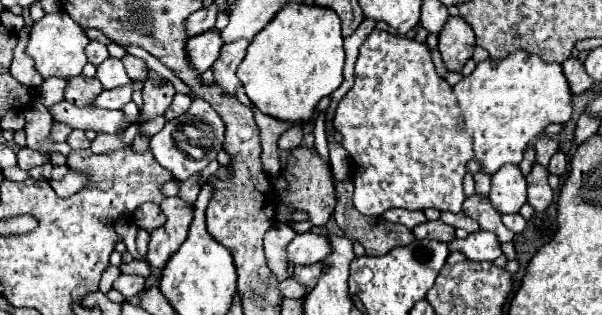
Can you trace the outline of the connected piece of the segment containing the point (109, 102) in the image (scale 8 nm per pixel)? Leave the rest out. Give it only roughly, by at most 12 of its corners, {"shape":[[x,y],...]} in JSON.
{"shape":[[132,84],[104,90],[94,106],[118,110],[132,100]]}

